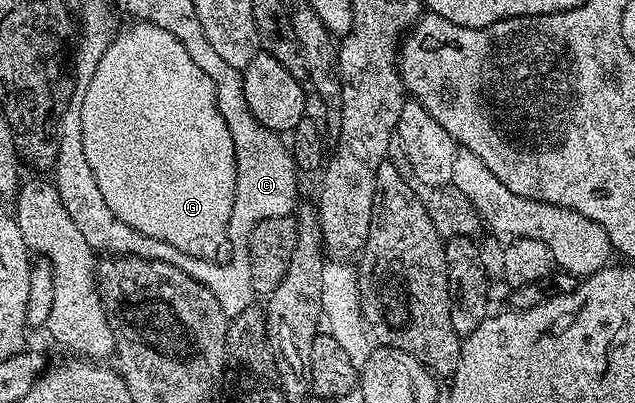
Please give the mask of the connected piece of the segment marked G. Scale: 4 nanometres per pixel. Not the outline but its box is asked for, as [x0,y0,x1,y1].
[80,22,236,258]

